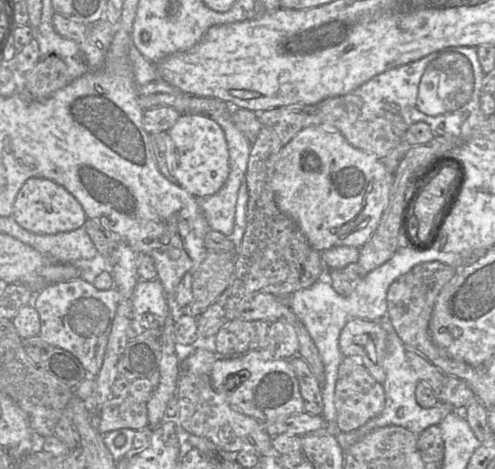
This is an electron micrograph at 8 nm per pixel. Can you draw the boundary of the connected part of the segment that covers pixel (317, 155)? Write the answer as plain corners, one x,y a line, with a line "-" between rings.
320,126
302,129
282,147
272,178
277,207
297,225
318,252
339,246
360,248
364,245
378,227
388,204
391,184
392,174
380,158
355,148
340,132

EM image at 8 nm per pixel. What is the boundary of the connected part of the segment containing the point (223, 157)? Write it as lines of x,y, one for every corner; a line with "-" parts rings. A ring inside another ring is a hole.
180,114
168,130
167,167
176,183
196,198
215,195
230,172
229,152
222,128
202,114

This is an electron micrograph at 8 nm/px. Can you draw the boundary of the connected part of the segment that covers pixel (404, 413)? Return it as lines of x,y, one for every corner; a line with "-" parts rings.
387,314
378,321
386,332
386,352
384,359
386,377
382,384
385,394
385,405
378,416
372,418
361,427
350,432
335,431
336,439
344,451
373,430
384,426
401,426
419,435
427,427
431,425
439,425
449,408
445,403
438,403
436,406
431,408
423,408
418,404
415,397
415,390
417,383
420,380
407,360
404,343
397,335
389,318
387,317

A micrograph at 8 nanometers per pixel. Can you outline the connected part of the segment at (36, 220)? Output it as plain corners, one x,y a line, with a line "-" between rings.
31,177
17,193
12,215
24,229
36,234
56,234
83,227
87,216
79,201
62,185
45,177

